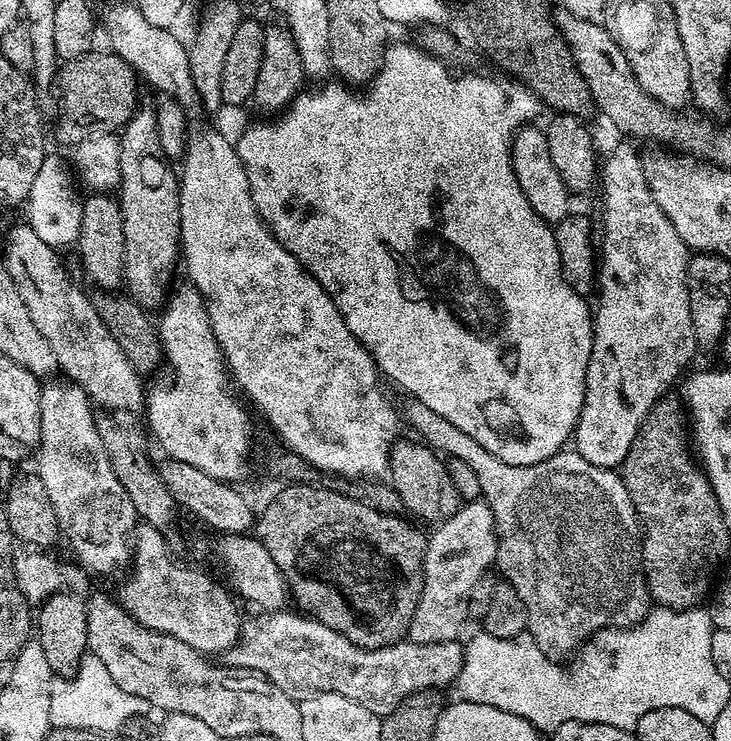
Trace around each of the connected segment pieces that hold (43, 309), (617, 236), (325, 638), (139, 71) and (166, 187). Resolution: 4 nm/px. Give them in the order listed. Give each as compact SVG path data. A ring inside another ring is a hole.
M21 222L8 232L2 266L14 278L14 286L18 286L18 294L22 294L34 326L38 326L42 338L54 349L59 371L65 372L68 375L65 377L78 385L97 409L105 408L108 411L105 413L136 412L139 408L141 411L146 404L145 381L130 366L126 354L122 354L122 346L118 346L114 334L106 330L106 322L98 318L89 293L84 293L68 277L59 254L55 247L38 238L29 223Z
M620 142L616 149L609 154L608 157L603 157L602 160L602 188L604 184L604 248L602 244L602 259L598 264L598 296L600 292L600 305L595 305L594 319L592 322L592 349L590 350L590 362L586 366L586 386L584 387L584 401L582 402L582 410L580 411L580 417L576 423L576 431L574 433L574 451L579 456L586 458L586 462L590 462L590 466L598 466L599 468L610 468L613 470L619 469L623 465L626 454L630 454L630 446L634 446L634 438L640 433L641 426L644 425L644 421L647 420L649 412L656 407L660 396L664 390L679 376L680 368L684 368L692 359L698 355L698 349L696 346L696 339L694 338L694 326L690 322L690 294L688 293L688 287L686 286L686 278L688 277L688 261L690 259L690 249L684 245L682 238L678 238L678 230L674 230L674 226L670 226L670 218L666 218L666 214L662 214L662 206L658 206L658 202L654 202L654 194L650 194L650 186L646 182L646 174L644 173L644 161L641 153L636 153L631 148L633 145L628 142Z
M281 610L261 615L261 620L252 620L243 625L239 641L230 653L231 663L237 669L258 672L265 676L278 690L282 690L292 700L305 700L319 692L342 694L370 710L381 718L389 716L410 694L418 690L444 690L455 685L464 661L464 644L459 639L433 644L413 644L401 642L386 648L362 648L354 646L350 638L341 632L330 630L330 626L297 614L295 611Z
M132 2L106 5L98 20L103 35L104 32L108 35L107 47L128 62L145 85L153 84L158 91L165 92L172 99L169 101L175 102L185 113L201 111L200 96L194 90L194 78L190 72L189 49L175 36L175 31L150 26Z
M137 107L118 136L120 144L120 183L118 199L122 210L122 234L126 234L126 258L124 259L124 283L127 295L145 310L159 309L169 295L168 279L172 267L178 264L180 239L180 181L177 169L172 169L169 157L164 155L158 142L156 108Z

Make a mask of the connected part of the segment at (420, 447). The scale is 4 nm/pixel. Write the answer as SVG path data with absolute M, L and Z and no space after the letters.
M397 442L392 445L388 455L387 471L387 475L392 476L390 488L395 492L397 501L410 512L408 514L411 517L417 521L425 520L428 526L442 524L459 510L462 501L458 490L454 490L454 482L450 478L448 465L442 459L441 453L423 442L415 443Z

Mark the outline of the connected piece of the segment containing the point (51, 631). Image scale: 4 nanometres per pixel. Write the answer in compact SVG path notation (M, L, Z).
M79 563L64 564L60 589L45 604L39 605L34 616L34 632L42 650L46 650L46 659L50 662L53 677L67 678L78 670L80 659L88 652L86 642L86 618L88 617L88 599L94 594L93 581L86 575Z

